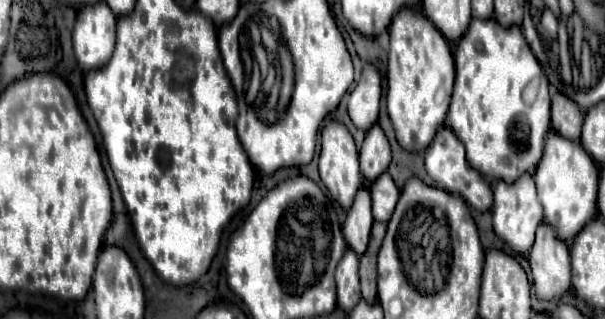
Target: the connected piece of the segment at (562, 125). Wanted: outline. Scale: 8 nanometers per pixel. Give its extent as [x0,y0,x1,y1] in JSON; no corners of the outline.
[551,93,583,139]

